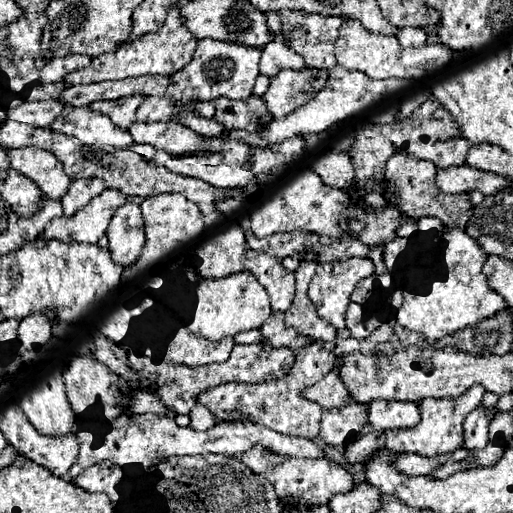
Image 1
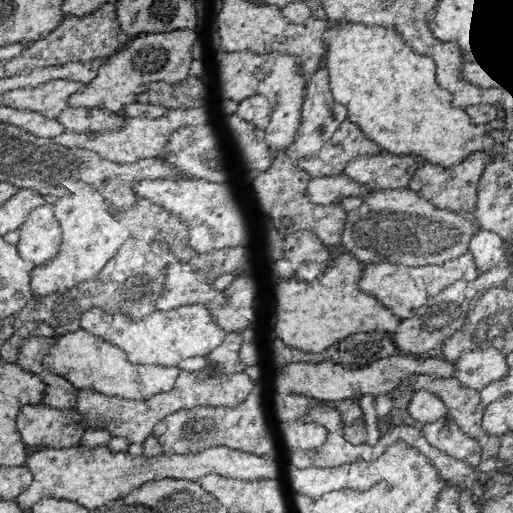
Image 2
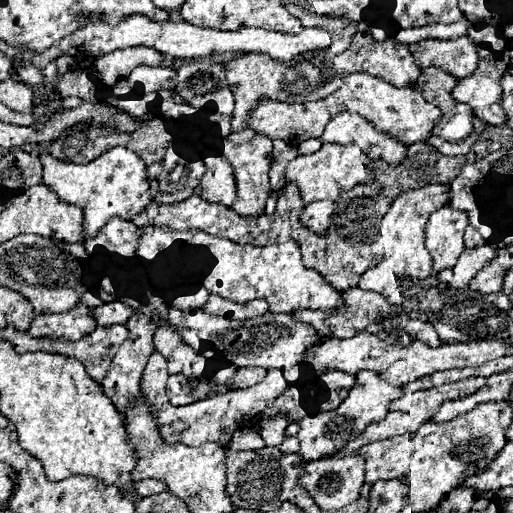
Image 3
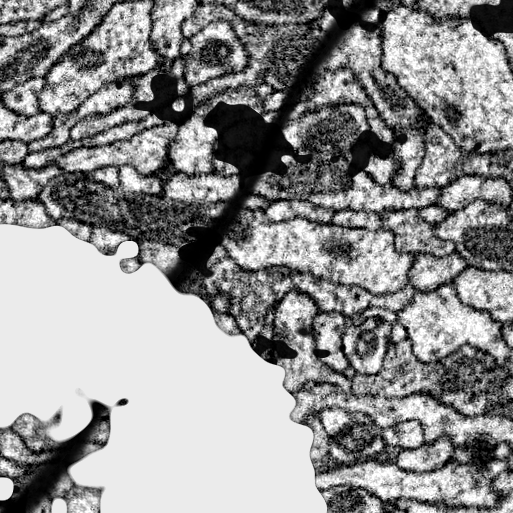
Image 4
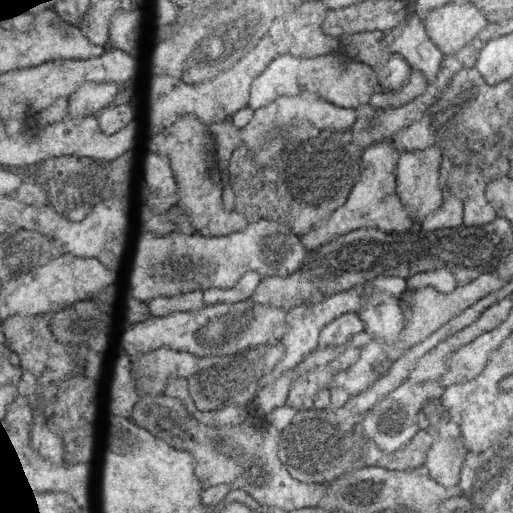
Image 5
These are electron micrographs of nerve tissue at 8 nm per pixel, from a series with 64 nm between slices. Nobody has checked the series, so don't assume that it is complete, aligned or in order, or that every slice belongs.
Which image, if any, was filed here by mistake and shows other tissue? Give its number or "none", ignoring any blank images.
none

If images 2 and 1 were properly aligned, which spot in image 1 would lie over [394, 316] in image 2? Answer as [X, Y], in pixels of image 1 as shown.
[504, 309]

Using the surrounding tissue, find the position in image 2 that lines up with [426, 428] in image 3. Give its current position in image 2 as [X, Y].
[46, 31]

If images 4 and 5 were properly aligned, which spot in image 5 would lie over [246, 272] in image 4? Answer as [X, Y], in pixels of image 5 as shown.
[256, 215]

